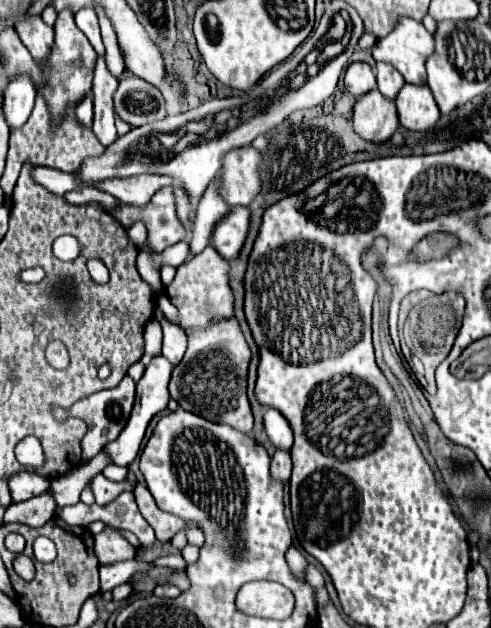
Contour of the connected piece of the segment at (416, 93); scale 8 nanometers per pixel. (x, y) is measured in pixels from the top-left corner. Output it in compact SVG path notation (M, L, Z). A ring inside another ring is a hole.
M405 83L395 103L401 125L411 131L425 131L433 127L441 117L437 103L433 101L433 95L427 85Z

